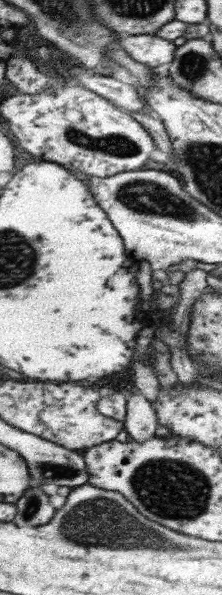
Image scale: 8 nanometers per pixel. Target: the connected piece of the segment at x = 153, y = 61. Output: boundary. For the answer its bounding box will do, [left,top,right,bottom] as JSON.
[118,34,177,69]

